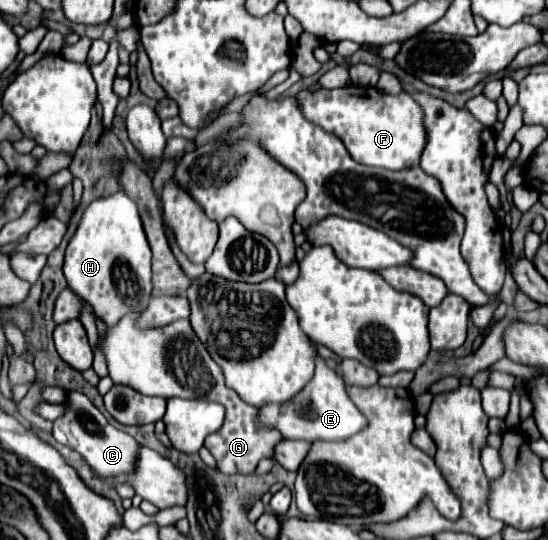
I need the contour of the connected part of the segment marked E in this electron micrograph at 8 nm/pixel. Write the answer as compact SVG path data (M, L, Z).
M317 356L315 358L315 376L311 378L309 386L305 386L305 390L301 390L301 394L295 394L285 404L259 406L257 426L275 428L285 438L301 438L301 440L313 442L313 440L345 440L345 438L357 434L361 428L365 428L367 420L357 410L357 406L349 400L343 378L337 376L337 372L331 370L323 358Z

